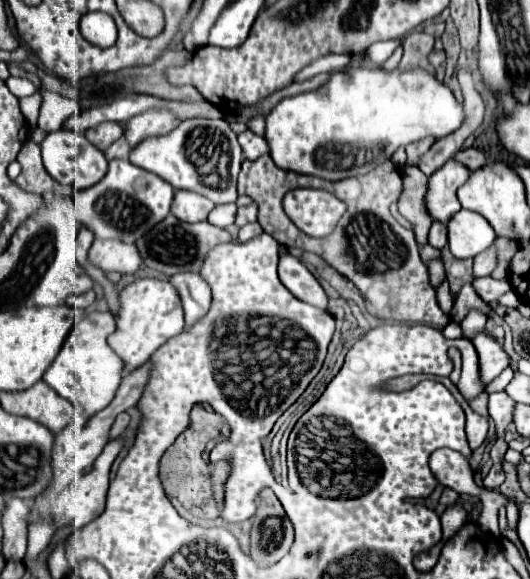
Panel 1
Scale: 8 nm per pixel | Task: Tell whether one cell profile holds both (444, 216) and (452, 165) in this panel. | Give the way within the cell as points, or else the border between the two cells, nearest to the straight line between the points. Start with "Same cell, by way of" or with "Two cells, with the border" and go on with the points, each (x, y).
Same cell, by way of (440, 181)

